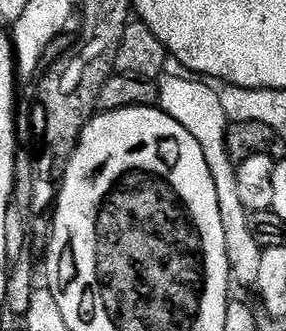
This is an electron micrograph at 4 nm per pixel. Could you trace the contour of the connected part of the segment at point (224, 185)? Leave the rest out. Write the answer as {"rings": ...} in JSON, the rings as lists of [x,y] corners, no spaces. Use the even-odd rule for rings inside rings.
{"rings":[[[164,76],[159,82],[159,104],[164,113],[181,123],[198,143],[205,154],[213,183],[217,190],[218,207],[220,208],[221,223],[225,232],[226,257],[231,267],[232,282],[237,286],[256,286],[261,271],[261,255],[263,250],[249,232],[248,210],[241,201],[238,192],[237,169],[227,153],[227,126],[229,124],[225,111],[222,110],[218,90],[205,81],[187,81],[171,76]]]}

